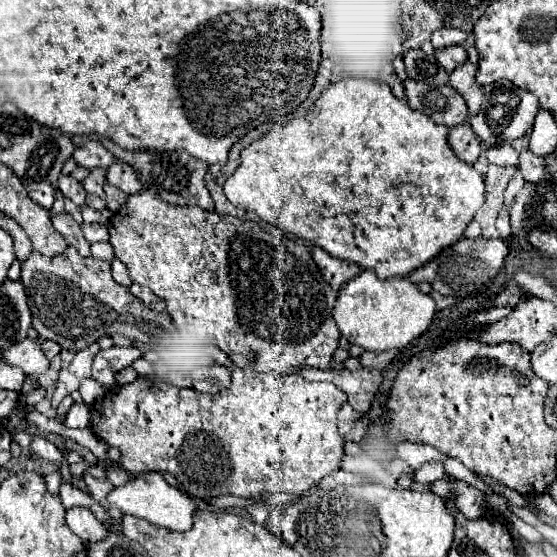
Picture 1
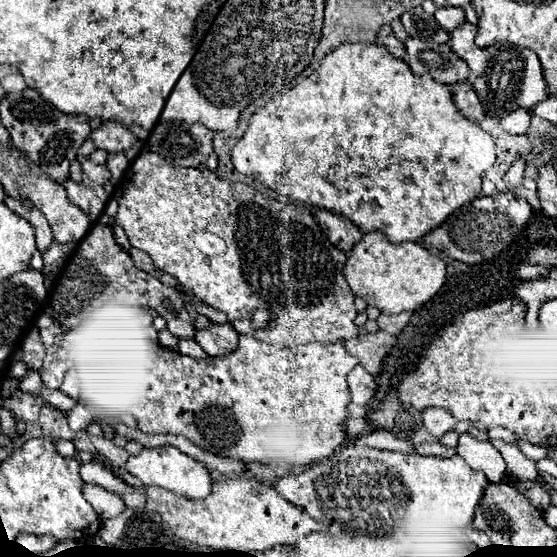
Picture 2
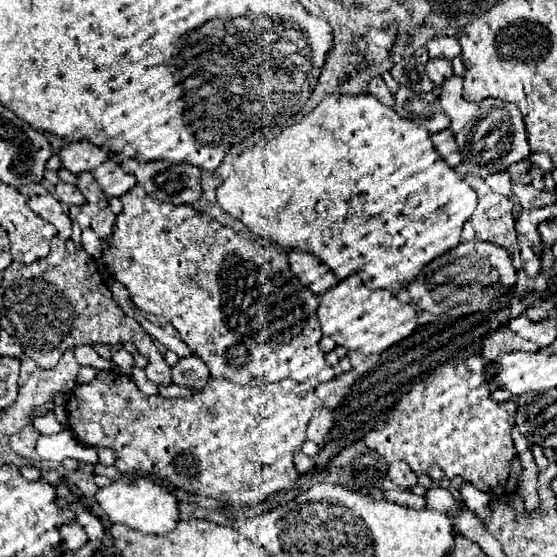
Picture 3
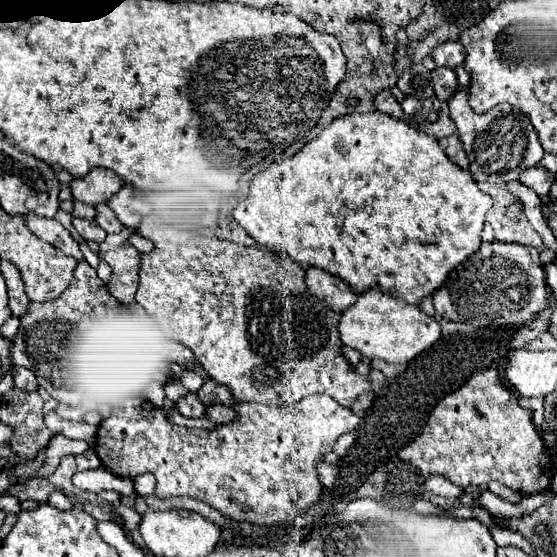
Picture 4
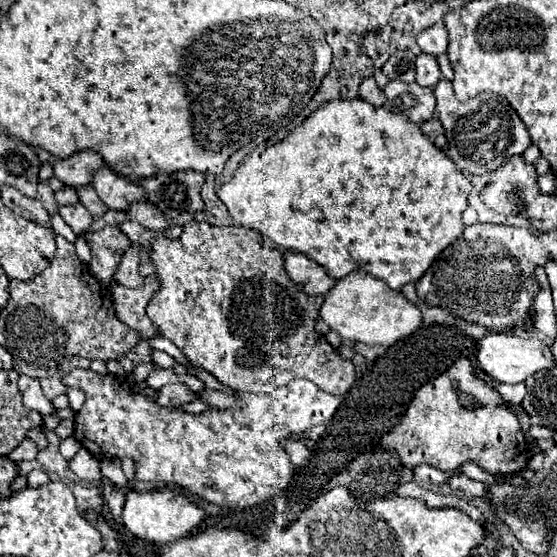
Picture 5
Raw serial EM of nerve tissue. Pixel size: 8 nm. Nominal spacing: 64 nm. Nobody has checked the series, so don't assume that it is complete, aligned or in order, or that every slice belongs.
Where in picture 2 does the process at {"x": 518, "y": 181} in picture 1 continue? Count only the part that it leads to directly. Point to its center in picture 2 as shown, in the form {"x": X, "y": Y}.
{"x": 516, "y": 173}

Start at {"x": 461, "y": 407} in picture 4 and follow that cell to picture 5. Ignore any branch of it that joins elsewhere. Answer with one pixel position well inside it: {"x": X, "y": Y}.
{"x": 437, "y": 431}

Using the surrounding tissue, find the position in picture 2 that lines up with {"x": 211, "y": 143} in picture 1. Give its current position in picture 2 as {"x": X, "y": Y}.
{"x": 215, "y": 111}

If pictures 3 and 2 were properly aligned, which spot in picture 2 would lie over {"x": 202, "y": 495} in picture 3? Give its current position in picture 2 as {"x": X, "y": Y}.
{"x": 236, "y": 457}

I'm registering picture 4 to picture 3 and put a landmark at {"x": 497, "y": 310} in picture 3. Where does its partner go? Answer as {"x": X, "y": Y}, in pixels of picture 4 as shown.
{"x": 521, "y": 312}

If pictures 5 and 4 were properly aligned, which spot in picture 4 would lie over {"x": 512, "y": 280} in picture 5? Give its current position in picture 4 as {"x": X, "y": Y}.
{"x": 530, "y": 295}

